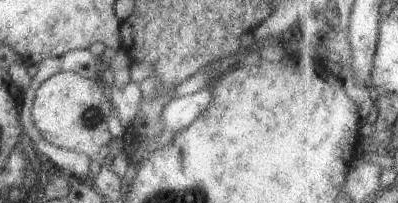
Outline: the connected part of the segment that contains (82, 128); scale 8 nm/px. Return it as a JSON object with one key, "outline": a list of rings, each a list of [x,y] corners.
{"outline":[[[58,71],[49,78],[44,80],[41,85],[35,90],[34,96],[31,96],[33,105],[31,106],[31,117],[34,126],[42,135],[42,138],[51,145],[62,147],[68,150],[73,150],[79,153],[87,154],[89,157],[95,154],[107,145],[112,136],[108,131],[108,118],[113,112],[115,114],[112,103],[108,97],[109,94],[104,94],[103,88],[96,82],[95,79],[87,79],[72,71]]]}

